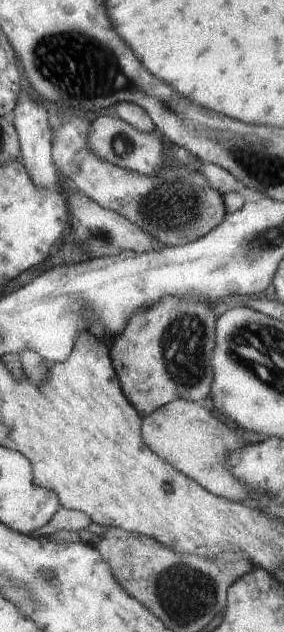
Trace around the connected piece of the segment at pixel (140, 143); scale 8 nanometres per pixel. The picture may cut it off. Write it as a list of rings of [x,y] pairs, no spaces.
[[[104,114],[91,122],[87,134],[87,146],[98,158],[128,170],[132,169],[143,175],[153,175],[161,169],[164,162],[162,159],[162,139],[157,131],[141,133],[113,114]]]

